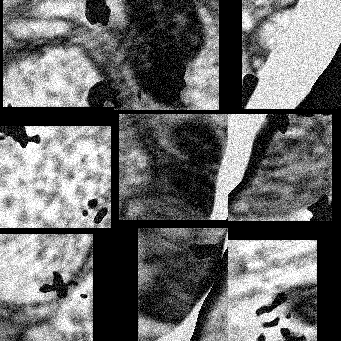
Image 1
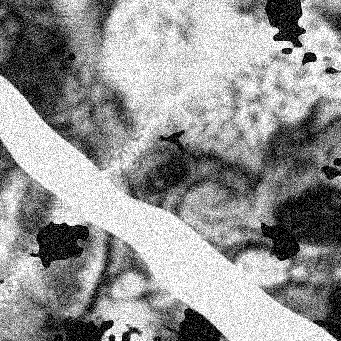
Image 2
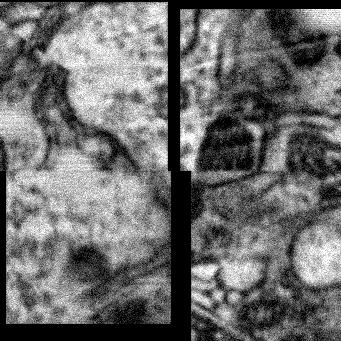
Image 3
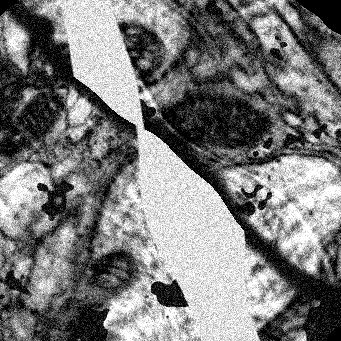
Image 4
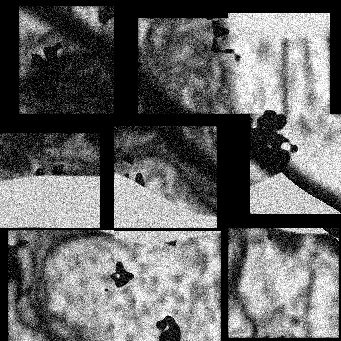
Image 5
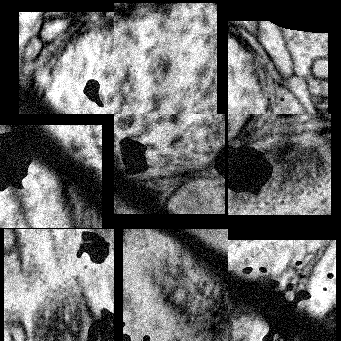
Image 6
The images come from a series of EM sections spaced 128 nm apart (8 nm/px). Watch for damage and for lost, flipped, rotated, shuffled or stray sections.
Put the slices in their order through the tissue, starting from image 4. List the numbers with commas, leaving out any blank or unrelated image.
4, 3, 2, 6, 1, 5

